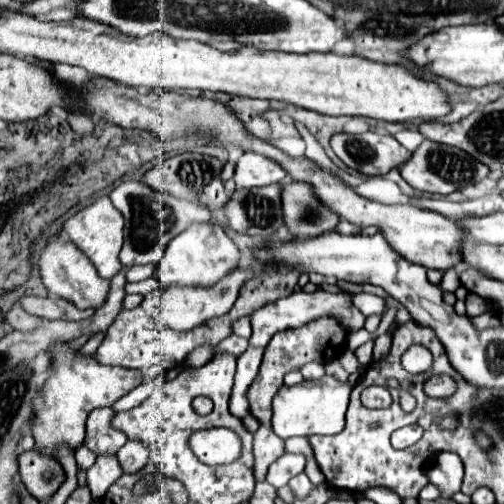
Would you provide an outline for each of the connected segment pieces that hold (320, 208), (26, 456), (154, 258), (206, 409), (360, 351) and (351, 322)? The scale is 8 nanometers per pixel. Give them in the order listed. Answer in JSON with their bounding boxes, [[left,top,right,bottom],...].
[[282,183,340,237],[18,449,66,501],[110,181,210,267],[192,396,214,415],[354,341,372,371],[250,289,366,347]]

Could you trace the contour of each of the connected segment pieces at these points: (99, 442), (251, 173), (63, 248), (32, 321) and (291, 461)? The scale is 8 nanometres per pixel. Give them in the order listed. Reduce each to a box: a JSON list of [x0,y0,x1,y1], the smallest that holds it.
[[86,407,126,455],[234,153,286,187],[38,235,110,309],[6,303,40,331],[266,453,306,489]]

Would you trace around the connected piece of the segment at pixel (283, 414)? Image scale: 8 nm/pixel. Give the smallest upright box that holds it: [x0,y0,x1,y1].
[272,375,350,439]

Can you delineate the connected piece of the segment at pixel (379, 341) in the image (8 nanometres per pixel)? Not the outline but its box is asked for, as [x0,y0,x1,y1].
[373,334,392,361]

